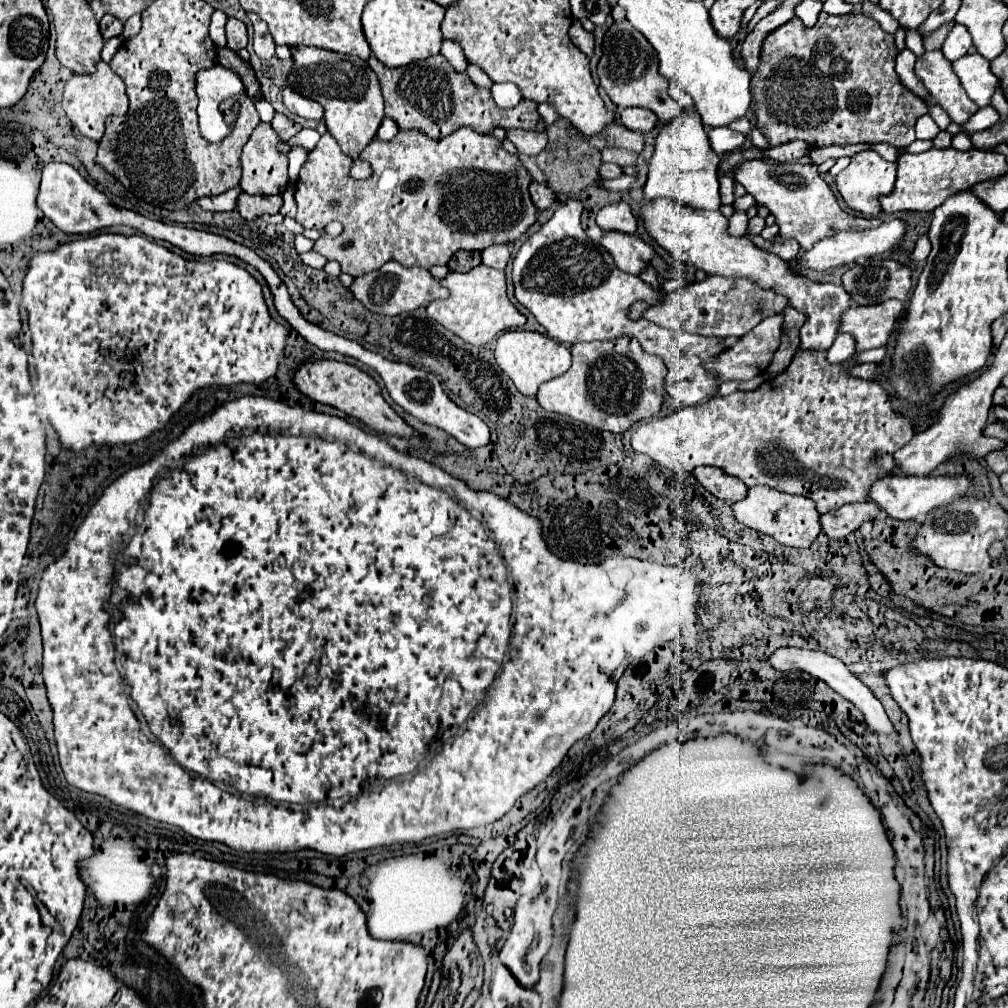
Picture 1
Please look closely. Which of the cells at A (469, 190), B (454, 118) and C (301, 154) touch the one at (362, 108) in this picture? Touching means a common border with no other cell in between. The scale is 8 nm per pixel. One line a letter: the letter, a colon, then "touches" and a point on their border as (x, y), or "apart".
A: touches (339, 145)
B: touches (379, 86)
C: apart

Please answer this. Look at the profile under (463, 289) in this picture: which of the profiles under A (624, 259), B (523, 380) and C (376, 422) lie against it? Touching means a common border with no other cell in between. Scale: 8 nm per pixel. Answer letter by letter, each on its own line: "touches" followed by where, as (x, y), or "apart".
A: apart
B: touches (508, 330)
C: apart

